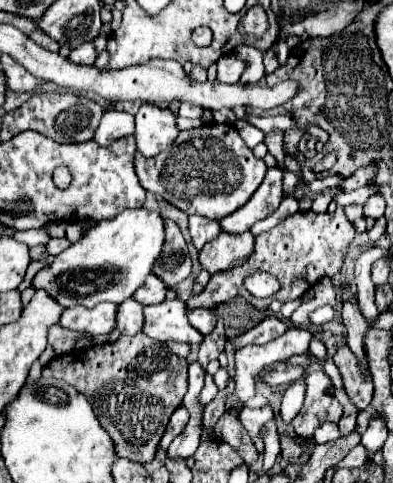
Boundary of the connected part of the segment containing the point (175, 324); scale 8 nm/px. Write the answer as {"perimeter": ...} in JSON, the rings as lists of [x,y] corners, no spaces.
{"perimeter":[[[166,299],[158,305],[144,307],[142,333],[154,341],[178,341],[178,343],[202,343],[204,337],[190,327],[186,319],[186,307],[180,299]]]}

